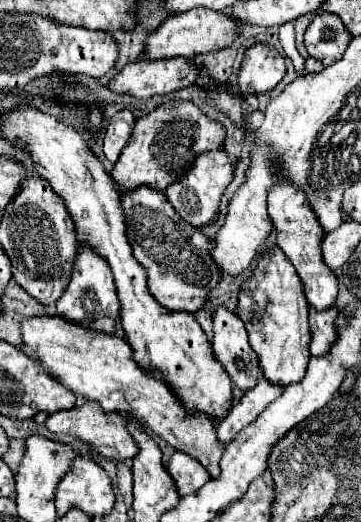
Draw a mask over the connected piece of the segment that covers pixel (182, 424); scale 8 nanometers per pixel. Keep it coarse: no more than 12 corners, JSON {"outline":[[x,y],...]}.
{"outline":[[22,321],[62,385],[220,475],[218,421],[188,411],[124,339]]}

